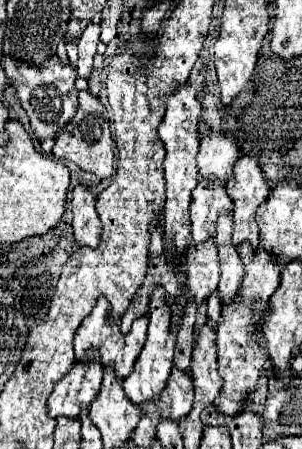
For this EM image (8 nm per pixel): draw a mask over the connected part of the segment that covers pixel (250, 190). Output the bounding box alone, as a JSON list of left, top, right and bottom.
[225,158,269,248]

